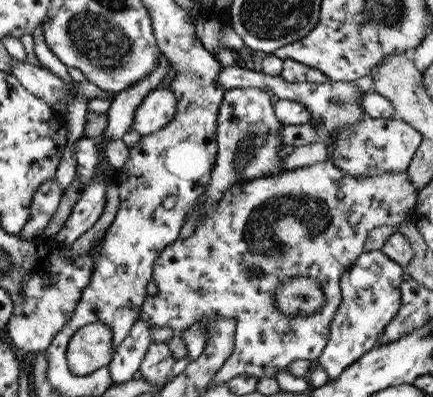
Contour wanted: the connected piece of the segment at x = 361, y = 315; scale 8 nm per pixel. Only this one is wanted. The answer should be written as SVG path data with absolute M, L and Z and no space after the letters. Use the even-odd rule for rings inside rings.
M380 250L363 252L339 276L341 302L331 318L327 344L317 357L317 364L327 373L327 380L337 379L359 357L371 351L383 336L384 328L399 309L399 283L405 278L403 267L385 256Z

